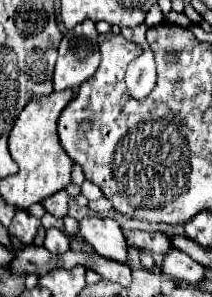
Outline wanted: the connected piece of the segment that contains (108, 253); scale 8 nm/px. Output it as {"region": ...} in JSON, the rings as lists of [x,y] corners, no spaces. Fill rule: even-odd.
{"region":[[[85,217],[81,223],[81,237],[101,255],[119,263],[127,263],[127,241],[115,219]]]}

